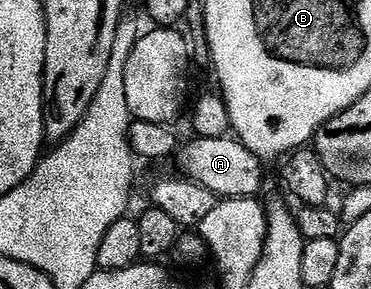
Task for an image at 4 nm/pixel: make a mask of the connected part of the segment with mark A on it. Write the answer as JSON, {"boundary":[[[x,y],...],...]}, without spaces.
{"boundary":[[[235,136],[226,138],[197,138],[179,155],[183,177],[216,194],[217,199],[256,198],[264,186],[265,163],[250,152]]]}

